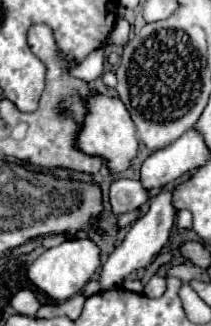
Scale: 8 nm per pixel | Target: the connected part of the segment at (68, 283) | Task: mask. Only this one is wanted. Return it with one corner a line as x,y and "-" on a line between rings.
65,240
63,244
45,250
27,270
27,278
39,288
43,290
49,298
53,300
69,300
71,296
75,296
77,292
83,290
83,286
95,276
95,272
99,270
101,260
99,260
99,248
89,240

